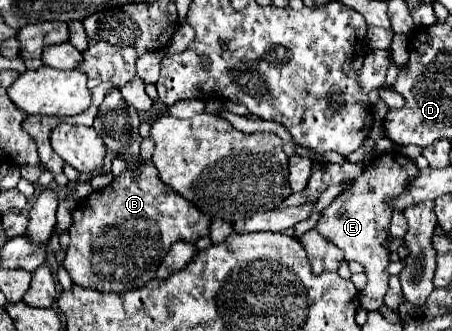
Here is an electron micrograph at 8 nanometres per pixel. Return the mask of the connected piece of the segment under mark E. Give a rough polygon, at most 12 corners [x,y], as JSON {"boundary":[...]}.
{"boundary":[[375,156],[315,230],[365,266],[365,310],[389,290],[391,208],[417,166]]}

